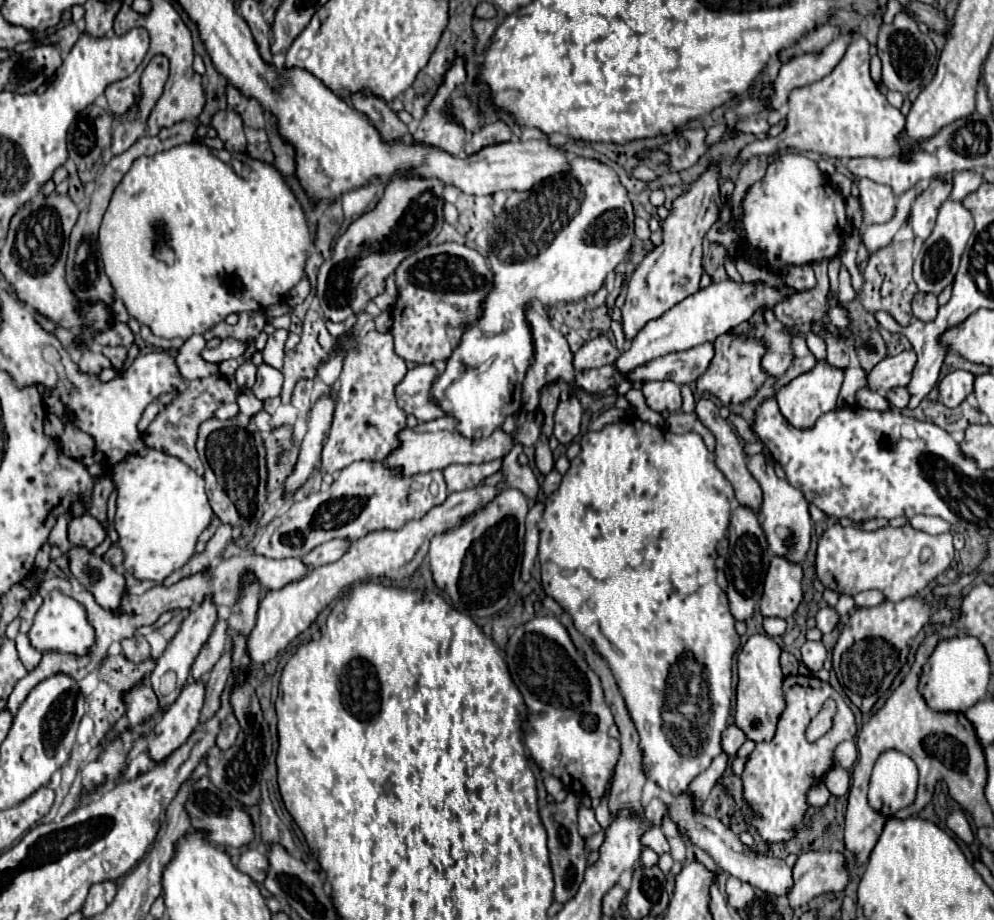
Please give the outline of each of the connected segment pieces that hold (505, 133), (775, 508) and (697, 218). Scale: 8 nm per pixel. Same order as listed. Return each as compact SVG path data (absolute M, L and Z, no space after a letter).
M497 121L497 123L491 123L491 125L485 125L481 127L477 133L473 133L471 141L465 145L465 153L471 155L471 153L479 153L479 149L485 149L487 145L499 145L499 143L507 143L511 139L511 129Z
M759 453L759 455L749 455L747 457L747 469L751 471L751 475L757 479L757 483L763 489L763 503L761 503L761 523L769 541L769 547L773 553L793 561L793 563L801 563L803 557L809 551L809 543L811 543L811 529L813 529L813 521L809 515L809 503L803 497L803 493L795 487L791 487L787 481L779 479L773 471L773 467L767 463L767 459Z
M713 163L705 173L693 181L685 193L681 193L669 211L669 217L663 221L663 245L655 247L645 255L641 265L633 271L627 281L627 301L623 305L623 331L625 339L633 339L647 321L661 317L667 309L675 307L679 301L699 291L701 279L701 257L703 257L703 239L707 231L719 217L723 199L719 195L719 163Z

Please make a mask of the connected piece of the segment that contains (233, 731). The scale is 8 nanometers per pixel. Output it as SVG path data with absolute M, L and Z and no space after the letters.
M229 713L223 721L221 721L221 729L219 729L219 735L217 735L217 747L221 751L227 751L235 739L237 739L237 733L239 733L239 723L235 719L233 713Z

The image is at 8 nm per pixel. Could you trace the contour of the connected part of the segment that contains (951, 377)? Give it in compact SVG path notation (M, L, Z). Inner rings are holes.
M953 371L937 385L939 401L947 407L957 407L973 391L973 375L969 371Z

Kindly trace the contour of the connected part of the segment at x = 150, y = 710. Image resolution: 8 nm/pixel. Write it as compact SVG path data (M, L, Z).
M147 685L135 687L129 693L125 693L125 705L127 705L125 717L131 727L145 723L159 713L159 699Z

